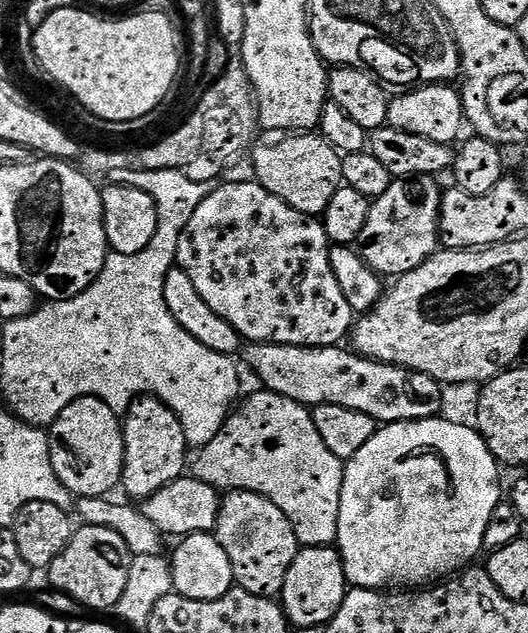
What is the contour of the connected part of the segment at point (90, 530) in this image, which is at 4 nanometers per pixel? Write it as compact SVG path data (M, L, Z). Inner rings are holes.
M80 526L72 534L69 545L53 561L53 565L46 568L47 579L63 595L92 607L95 611L110 612L121 600L125 585L129 582L129 571L133 558L129 545L125 545L118 533L108 527Z

